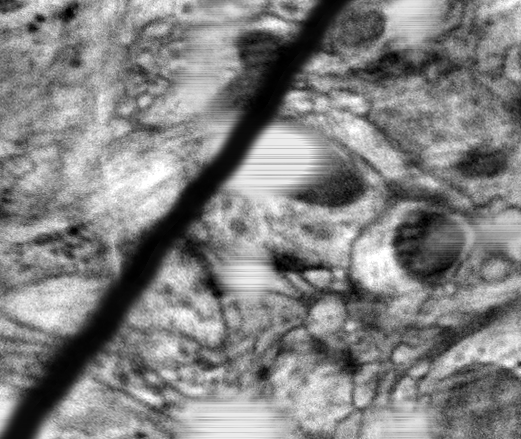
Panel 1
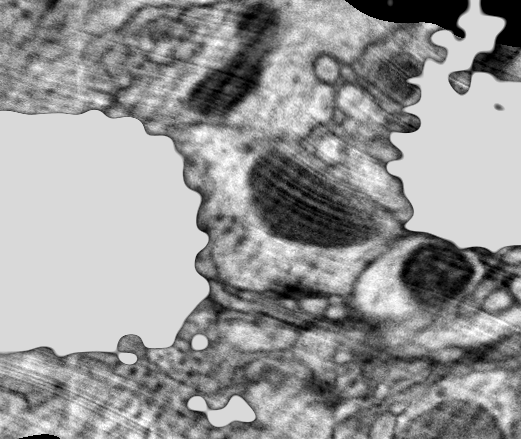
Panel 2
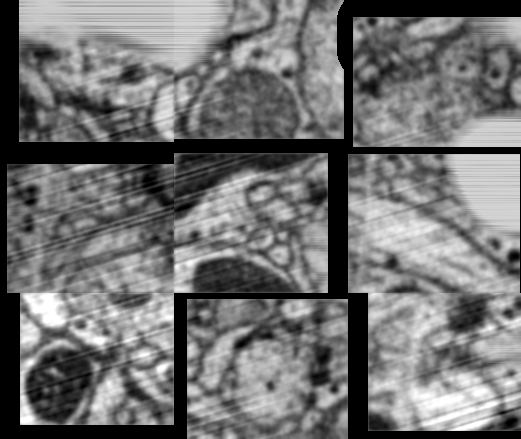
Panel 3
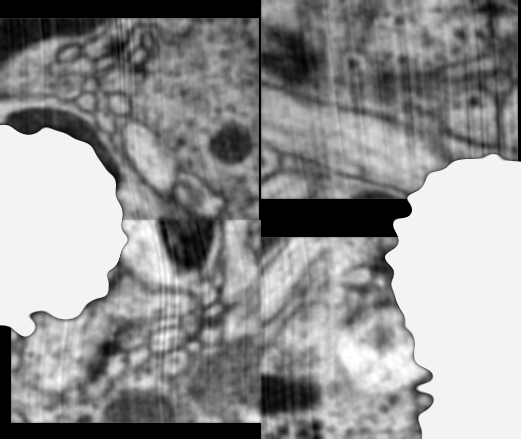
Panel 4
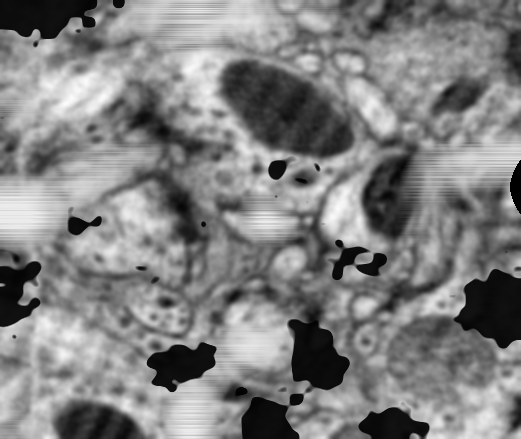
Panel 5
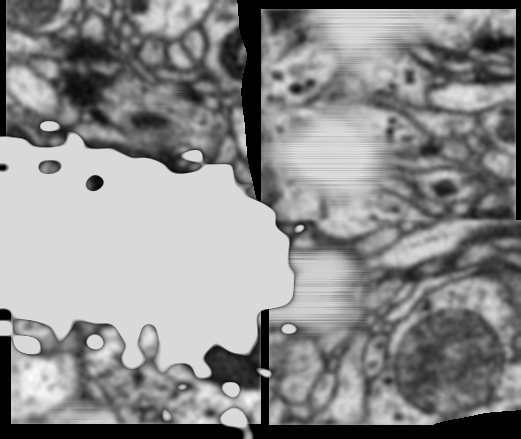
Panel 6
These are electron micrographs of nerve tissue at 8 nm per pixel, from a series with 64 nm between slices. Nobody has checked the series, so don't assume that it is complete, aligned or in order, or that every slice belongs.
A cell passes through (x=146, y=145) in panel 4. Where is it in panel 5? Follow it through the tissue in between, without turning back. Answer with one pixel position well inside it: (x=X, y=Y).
(x=381, y=119)

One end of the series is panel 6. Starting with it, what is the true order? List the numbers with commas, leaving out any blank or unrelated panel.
6, 2, 1, 5, 3, 4

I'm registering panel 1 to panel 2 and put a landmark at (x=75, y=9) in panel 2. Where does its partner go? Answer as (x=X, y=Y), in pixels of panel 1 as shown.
(x=88, y=27)

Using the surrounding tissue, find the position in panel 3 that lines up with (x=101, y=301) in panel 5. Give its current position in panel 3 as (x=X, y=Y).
(x=438, y=196)

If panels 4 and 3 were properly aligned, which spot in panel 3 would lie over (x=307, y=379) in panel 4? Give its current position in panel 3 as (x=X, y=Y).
(x=387, y=412)

